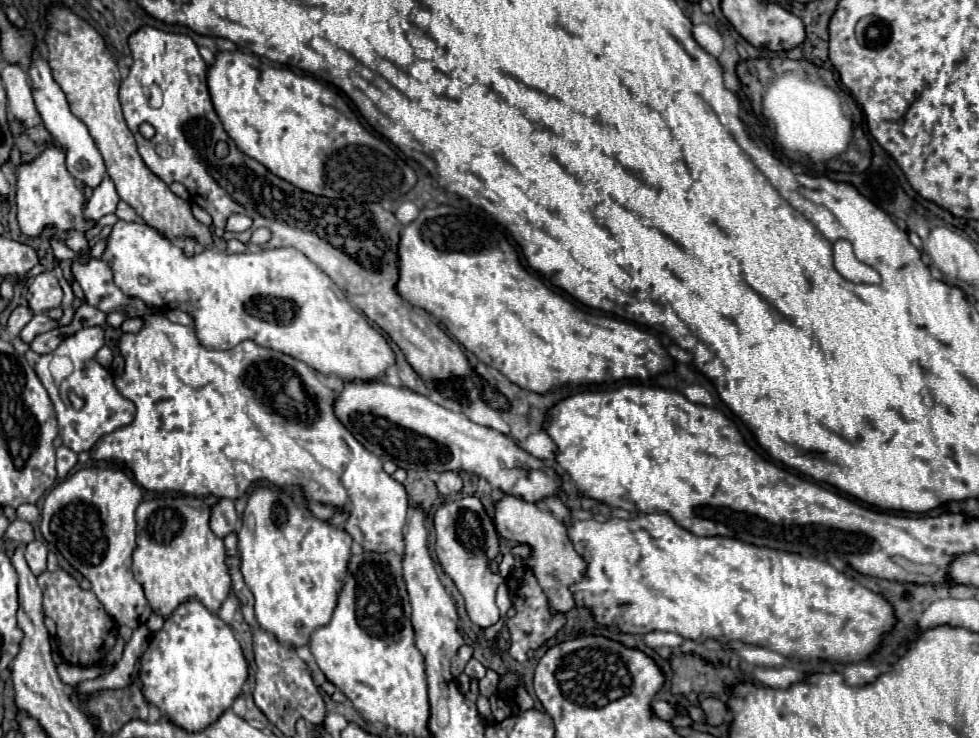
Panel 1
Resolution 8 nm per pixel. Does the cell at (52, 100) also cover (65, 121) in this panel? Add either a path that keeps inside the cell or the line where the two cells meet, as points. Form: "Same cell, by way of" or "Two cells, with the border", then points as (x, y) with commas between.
Same cell, by way of (57, 111)

